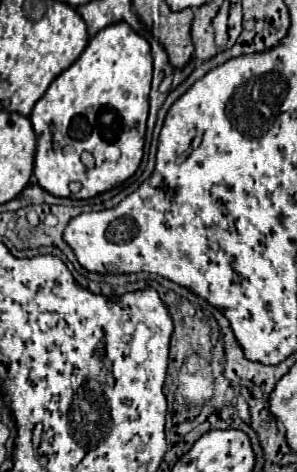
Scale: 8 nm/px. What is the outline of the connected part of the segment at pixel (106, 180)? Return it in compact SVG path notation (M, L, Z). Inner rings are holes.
M118 22L116 26L106 26L96 34L80 58L66 68L44 96L36 102L30 112L30 120L36 132L36 162L34 174L38 184L54 196L64 198L92 198L96 194L108 192L114 186L128 180L140 166L142 148L144 148L144 132L146 132L146 118L148 118L148 92L152 80L152 54L150 44L146 38L136 34L126 22ZM116 146L120 156L116 160L106 158L106 148ZM88 150L96 166L94 170L86 170L80 162L80 154Z

